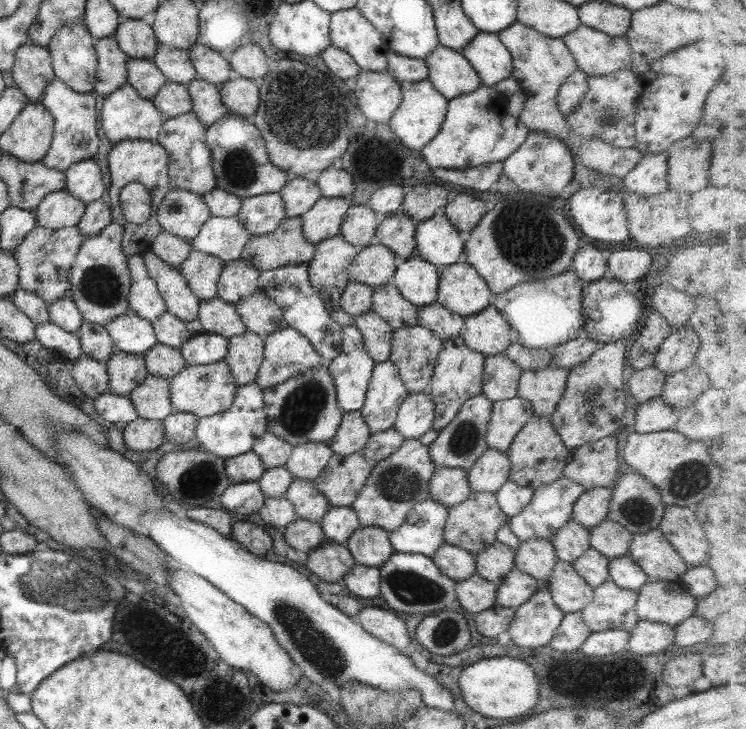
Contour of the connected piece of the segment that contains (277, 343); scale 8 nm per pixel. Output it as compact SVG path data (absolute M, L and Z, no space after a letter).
M289 326L271 332L263 339L263 360L254 380L259 388L281 384L300 372L325 363L311 343Z

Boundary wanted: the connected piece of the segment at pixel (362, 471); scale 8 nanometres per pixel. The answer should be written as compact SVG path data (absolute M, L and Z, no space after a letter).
M333 454L319 476L312 481L330 507L349 507L369 476L374 462L361 454Z

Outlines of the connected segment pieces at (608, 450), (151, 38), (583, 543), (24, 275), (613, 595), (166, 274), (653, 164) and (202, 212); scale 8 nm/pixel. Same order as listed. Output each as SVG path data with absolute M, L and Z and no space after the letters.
M615 435L568 449L562 476L574 480L584 490L609 488L619 475Z
M141 19L122 21L116 26L114 35L121 52L129 59L151 61L159 45L151 26Z
M572 520L557 530L549 541L553 545L556 558L570 565L590 548L588 529Z
M35 226L11 252L18 266L18 288L36 294L47 306L68 297L71 263L83 240L76 226L58 230Z
M611 580L594 588L594 597L580 610L590 632L630 631L638 621L634 606L636 593L615 586Z
M153 252L142 255L148 275L156 282L166 312L178 320L191 322L197 318L200 300L191 292L180 271L159 260Z
M664 152L643 153L623 180L625 193L657 195L667 191L667 162Z
M170 189L157 208L155 220L160 231L190 242L210 217L201 195Z

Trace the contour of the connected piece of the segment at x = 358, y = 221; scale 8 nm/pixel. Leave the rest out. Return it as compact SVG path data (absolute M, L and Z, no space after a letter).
M351 206L345 212L339 228L344 242L357 248L367 247L377 226L375 214L364 206Z

